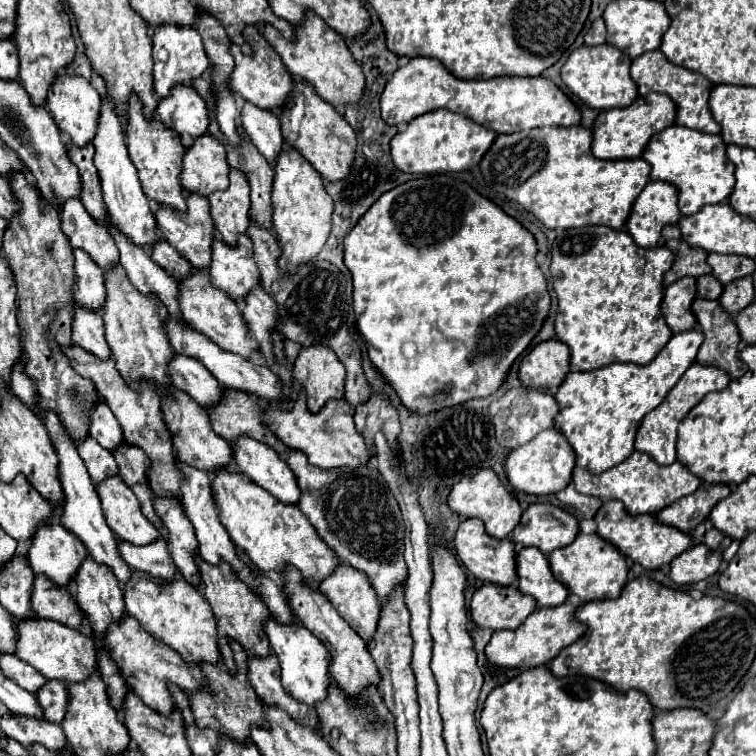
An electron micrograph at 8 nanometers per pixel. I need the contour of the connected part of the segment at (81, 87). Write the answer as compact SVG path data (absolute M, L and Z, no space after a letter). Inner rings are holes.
M58 75L48 91L48 107L46 107L58 129L64 133L66 139L70 139L74 145L88 145L96 135L98 125L98 113L100 113L100 95L98 91L88 83L88 79L80 75Z

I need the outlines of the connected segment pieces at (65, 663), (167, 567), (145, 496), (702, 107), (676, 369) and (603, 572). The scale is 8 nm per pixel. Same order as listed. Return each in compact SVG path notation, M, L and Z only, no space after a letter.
M22 619L16 623L16 657L38 669L46 679L82 681L96 669L96 645L94 639L78 629L70 629L62 623L48 619Z
M118 539L118 553L126 561L130 569L150 573L152 577L162 577L170 581L174 573L178 571L170 559L170 553L166 551L166 543L162 539L156 539L154 543L148 545L132 545L126 541Z
M122 443L120 447L116 447L112 451L116 463L118 463L118 471L120 477L126 481L126 485L134 491L134 495L138 497L140 505L142 505L142 513L160 529L158 517L154 513L152 507L152 491L148 487L148 479L146 479L146 467L148 467L148 459L146 453L140 447L130 447L128 443Z
M650 51L650 53L644 53L638 59L634 59L630 73L632 73L632 79L636 81L638 93L642 97L656 91L656 93L666 93L674 101L676 125L698 129L702 133L720 133L720 125L714 121L714 117L708 109L708 91L712 89L712 83L708 79L704 79L702 75L692 73L684 67L672 65L670 61L666 61L666 57L660 51Z
M690 329L672 335L650 365L612 363L594 371L568 373L554 395L560 407L554 427L558 427L574 449L576 465L592 473L602 473L622 463L634 451L634 435L642 415L662 403L666 393L694 363L702 341L702 331Z
M594 533L578 535L574 539L574 543L570 543L568 547L552 551L548 555L548 561L550 561L554 579L560 581L562 585L566 585L568 593L578 595L582 599L582 603L618 597L626 583L626 575L628 575L626 557L622 557L622 553L616 551L616 547L598 539L598 535L594 535Z

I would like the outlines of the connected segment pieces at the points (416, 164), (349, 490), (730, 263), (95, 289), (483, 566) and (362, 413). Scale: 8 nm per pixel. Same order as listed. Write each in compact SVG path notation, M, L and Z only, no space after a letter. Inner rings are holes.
M438 109L412 119L404 131L396 133L390 141L390 155L394 159L394 165L404 173L446 175L456 171L468 171L470 167L478 165L494 139L494 131L470 121L468 117L452 113L448 109Z
M296 449L286 453L286 463L296 473L298 487L302 487L300 511L316 527L326 545L338 553L338 559L368 575L378 599L384 601L408 575L404 563L404 521L390 487L386 487L386 479L368 463L366 467L334 467L326 471L310 465L306 455Z
M710 253L708 255L708 263L712 267L712 275L722 285L754 273L754 261L750 257L746 257L746 255L718 255L718 253Z
M74 249L74 301L100 309L106 289L102 269L82 249Z
M466 519L460 523L454 535L454 549L460 563L480 581L494 585L512 585L516 581L516 551L510 539L492 539L486 535L480 519Z
M370 397L362 407L356 409L354 423L358 433L364 437L366 447L370 449L370 457L374 457L374 435L382 431L390 443L398 443L400 423L396 409L382 397Z

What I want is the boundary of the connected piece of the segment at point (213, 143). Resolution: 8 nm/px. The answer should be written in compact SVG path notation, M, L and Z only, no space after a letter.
M206 133L200 139L194 139L190 149L186 149L180 181L190 193L210 195L212 191L228 187L228 171L230 167L222 143Z

